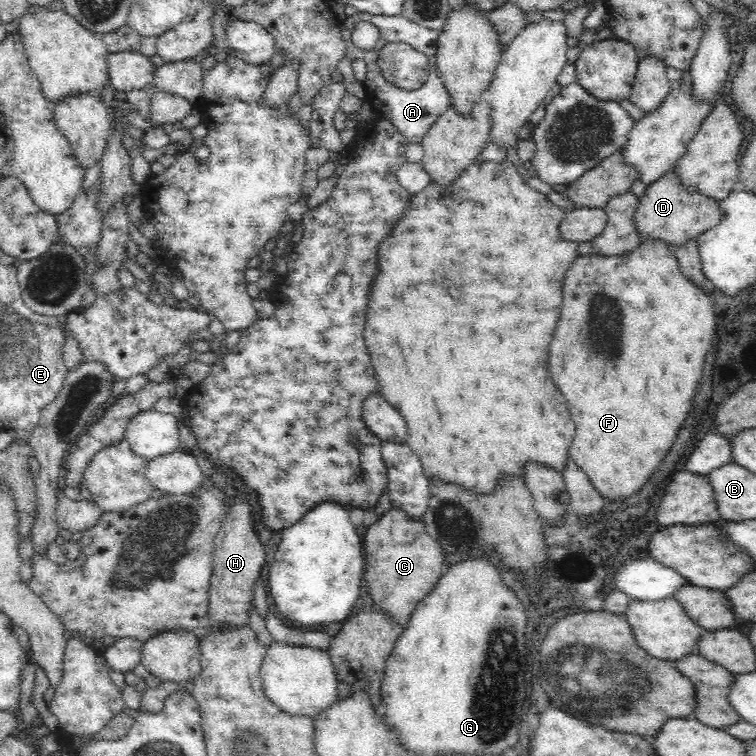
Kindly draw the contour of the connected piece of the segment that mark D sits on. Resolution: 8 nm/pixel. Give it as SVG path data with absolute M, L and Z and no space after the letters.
M670 170L650 184L645 194L639 197L633 219L643 240L660 238L673 249L691 237L699 237L704 230L717 225L721 218L721 206L718 201L700 193L694 187L686 186L685 182L682 182L681 173Z

